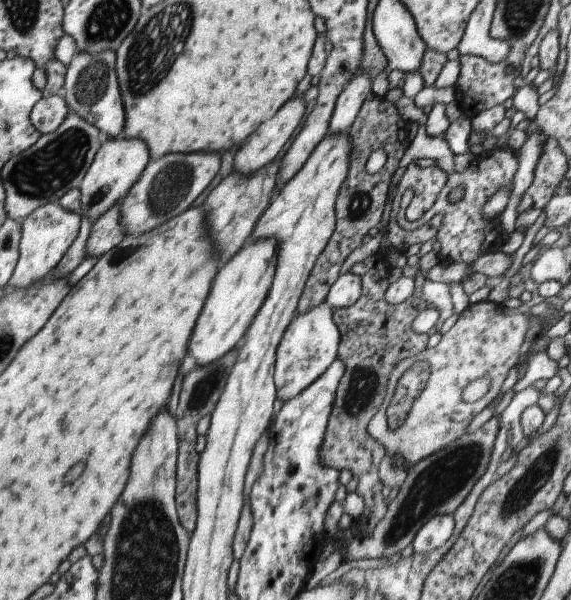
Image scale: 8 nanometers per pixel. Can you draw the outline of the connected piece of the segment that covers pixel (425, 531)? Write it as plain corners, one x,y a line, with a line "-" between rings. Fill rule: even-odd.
453,514
434,515
421,526
412,538
413,552
420,554
438,548
454,530

